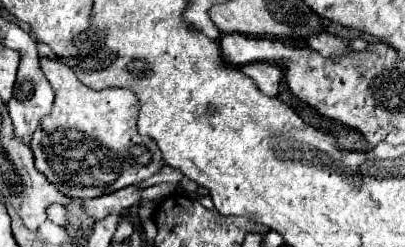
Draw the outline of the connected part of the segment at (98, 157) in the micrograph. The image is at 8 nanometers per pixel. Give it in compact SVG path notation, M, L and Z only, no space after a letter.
M43 58L41 68L55 92L55 104L49 118L45 118L45 122L41 122L41 128L37 128L37 134L33 134L31 150L35 154L37 170L45 174L47 180L61 194L73 200L99 198L99 196L117 192L121 188L141 184L163 168L163 156L157 144L151 138L137 134L137 114L141 110L141 104L131 90L107 88L107 90L95 92L87 88L81 80L77 80L75 72L61 60Z

